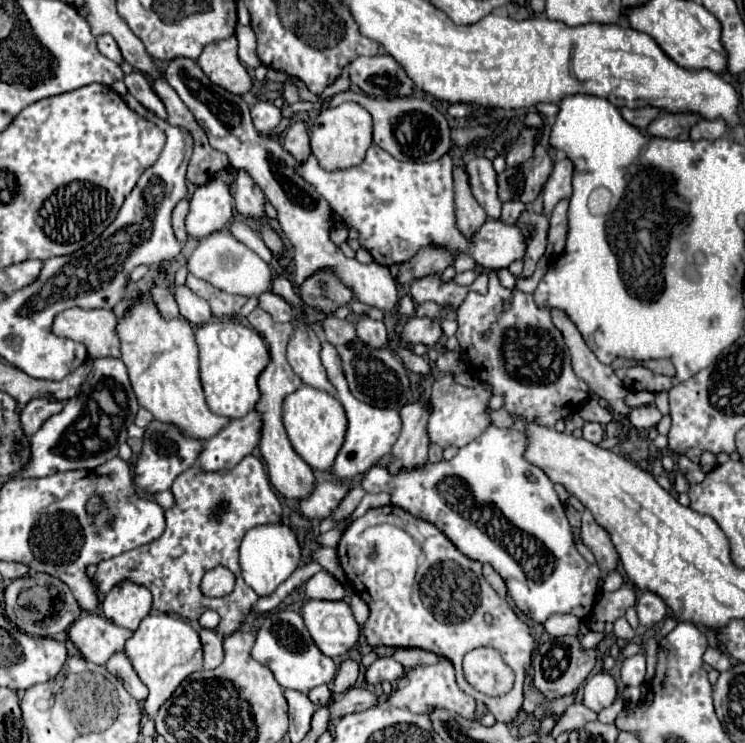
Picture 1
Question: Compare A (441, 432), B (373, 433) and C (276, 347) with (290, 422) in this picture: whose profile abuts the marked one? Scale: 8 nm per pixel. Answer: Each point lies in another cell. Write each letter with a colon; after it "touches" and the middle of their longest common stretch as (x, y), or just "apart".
A: apart
B: touches (345, 429)
C: touches (288, 435)

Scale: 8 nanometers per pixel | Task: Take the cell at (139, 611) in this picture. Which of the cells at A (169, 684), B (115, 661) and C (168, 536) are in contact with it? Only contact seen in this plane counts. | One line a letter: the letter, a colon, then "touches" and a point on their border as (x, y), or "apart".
A: touches (141, 620)
B: apart
C: touches (138, 584)

